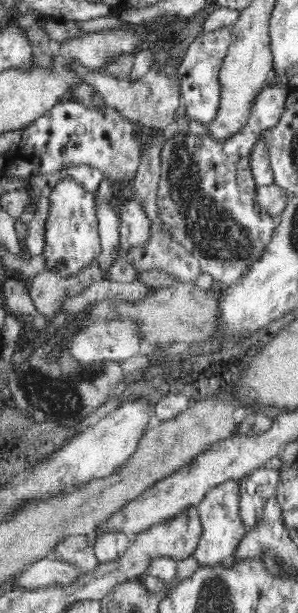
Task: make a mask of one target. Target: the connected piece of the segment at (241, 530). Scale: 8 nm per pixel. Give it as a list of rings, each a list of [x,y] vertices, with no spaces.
[[[229,481],[210,490],[205,500],[197,507],[203,532],[193,556],[199,562],[201,569],[230,561],[237,546],[245,538],[246,527],[239,515],[242,493],[240,481]]]

